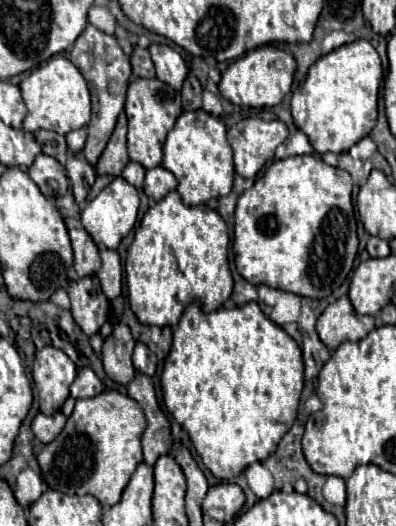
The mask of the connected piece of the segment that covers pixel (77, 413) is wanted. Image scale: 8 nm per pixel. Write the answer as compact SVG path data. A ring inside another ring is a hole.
M105 390L99 396L77 400L63 432L53 442L45 444L37 456L43 480L49 488L65 494L93 494L101 506L109 508L121 500L133 470L143 460L143 432L145 414L141 406L117 390Z

